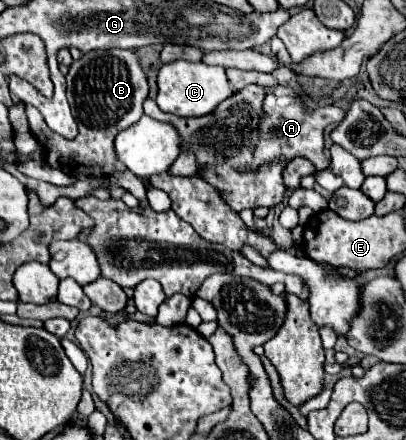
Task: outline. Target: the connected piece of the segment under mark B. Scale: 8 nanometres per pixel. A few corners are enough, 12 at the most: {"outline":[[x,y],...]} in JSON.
{"outline":[[85,53],[67,87],[79,135],[25,105],[45,163],[71,177],[125,171],[113,139],[149,93],[137,55]]}

